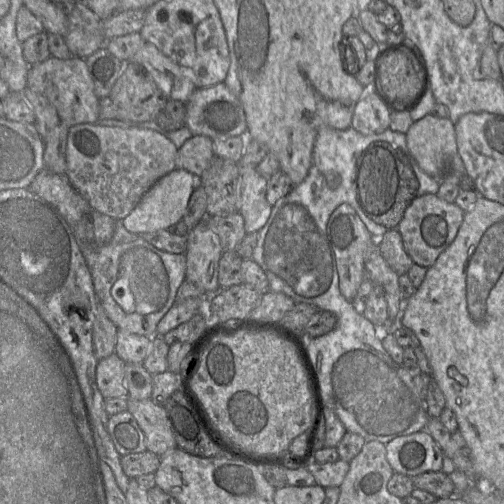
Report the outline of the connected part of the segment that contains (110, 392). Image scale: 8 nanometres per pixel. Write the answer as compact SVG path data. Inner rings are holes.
M116 353L99 361L96 370L98 389L105 399L128 397L128 389L124 384L125 365Z

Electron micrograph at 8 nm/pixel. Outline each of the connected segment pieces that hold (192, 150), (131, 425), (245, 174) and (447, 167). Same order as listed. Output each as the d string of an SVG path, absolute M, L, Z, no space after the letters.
M196 135L178 149L175 165L176 169L184 169L200 177L214 158L213 140L207 136Z
M128 411L109 417L108 432L121 456L147 451L146 437Z
M246 166L240 171L240 195L241 205L239 213L244 218L245 231L247 234L258 232L269 219L272 207L266 199L268 179L260 175L256 166Z
M432 114L424 116L413 122L406 133L406 140L410 154L429 176L441 179L447 171L461 173L461 176L467 173L457 149L455 125L449 118Z

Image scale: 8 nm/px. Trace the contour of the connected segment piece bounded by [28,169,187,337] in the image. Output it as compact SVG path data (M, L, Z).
M43 169L34 178L28 189L53 206L71 227L91 273L98 302L102 304L107 316L115 326L138 335L157 336L158 323L175 303L177 291L186 279L185 253L174 254L157 249L141 235L129 232L123 226L122 221L116 221L113 237L107 244L97 245L94 241L92 222L87 217L87 214L93 209L87 200L76 191L66 174L55 174Z

